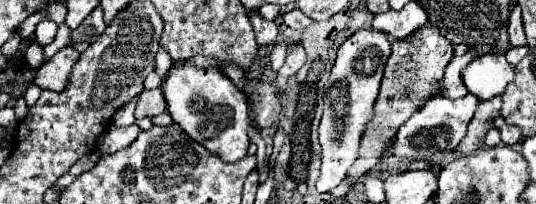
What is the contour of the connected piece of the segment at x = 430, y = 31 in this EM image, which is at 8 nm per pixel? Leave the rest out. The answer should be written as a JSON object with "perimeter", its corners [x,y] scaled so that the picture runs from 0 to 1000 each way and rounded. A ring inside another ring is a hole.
{"perimeter":[[[795,108],[787,137],[780,137],[761,186],[731,206],[731,265],[720,304],[705,500],[698,520],[701,559],[698,559],[690,618],[683,627],[683,657],[675,667],[672,775],[657,804],[657,824],[649,843],[649,873],[657,892],[668,892],[672,863],[690,843],[705,804],[713,755],[731,716],[743,627],[772,549],[780,549],[799,490],[817,471],[821,392],[828,382],[828,343],[843,284],[847,284],[847,225],[840,216],[840,196],[825,186],[817,137],[806,127],[802,108]]]}

